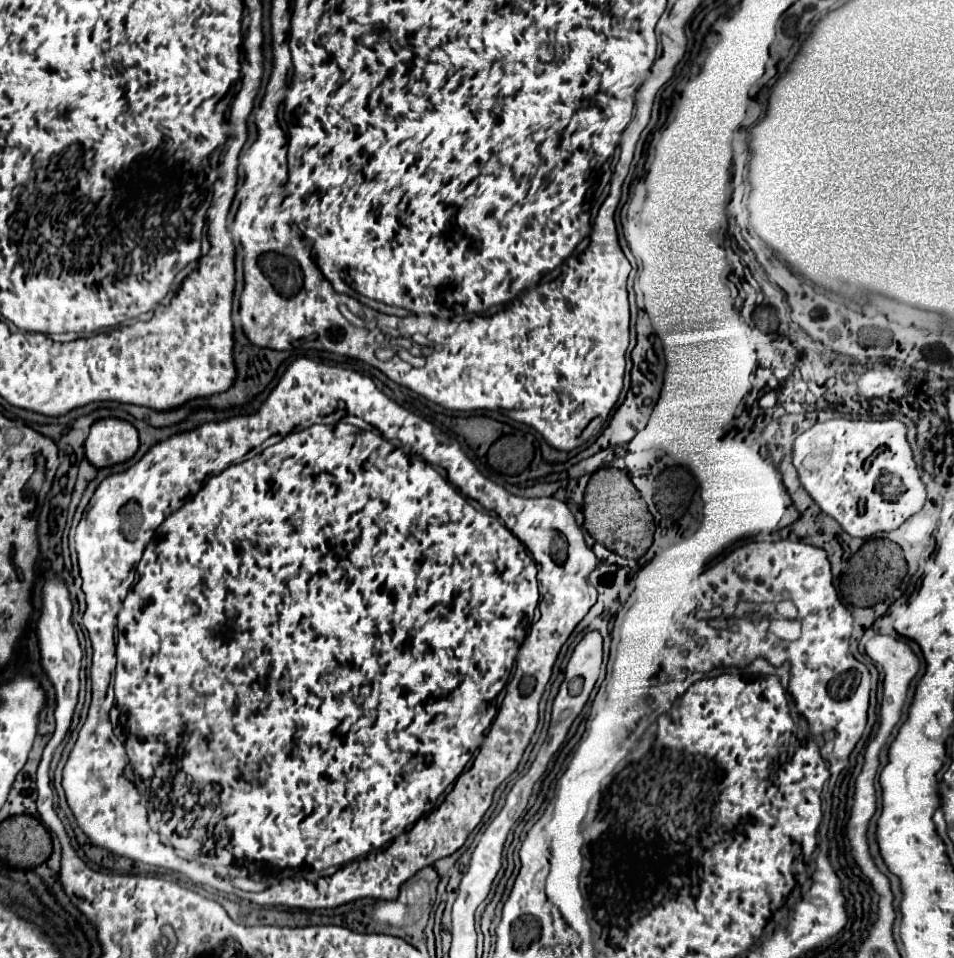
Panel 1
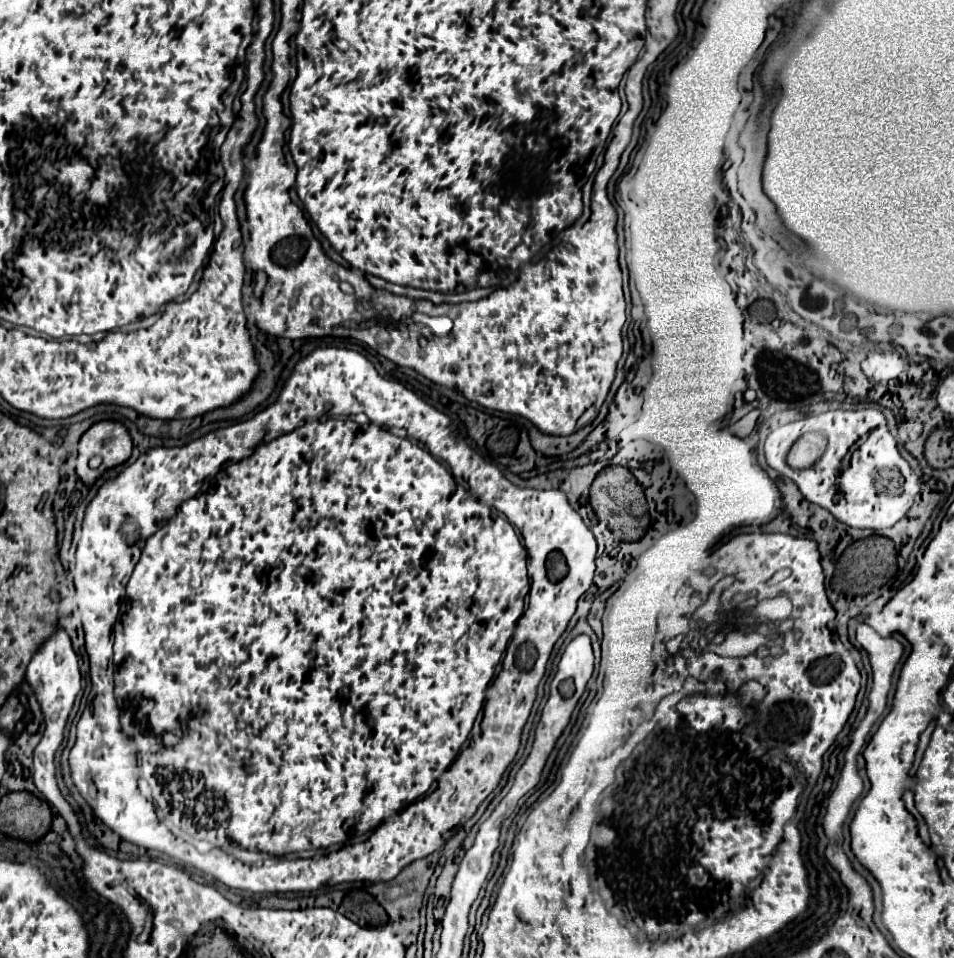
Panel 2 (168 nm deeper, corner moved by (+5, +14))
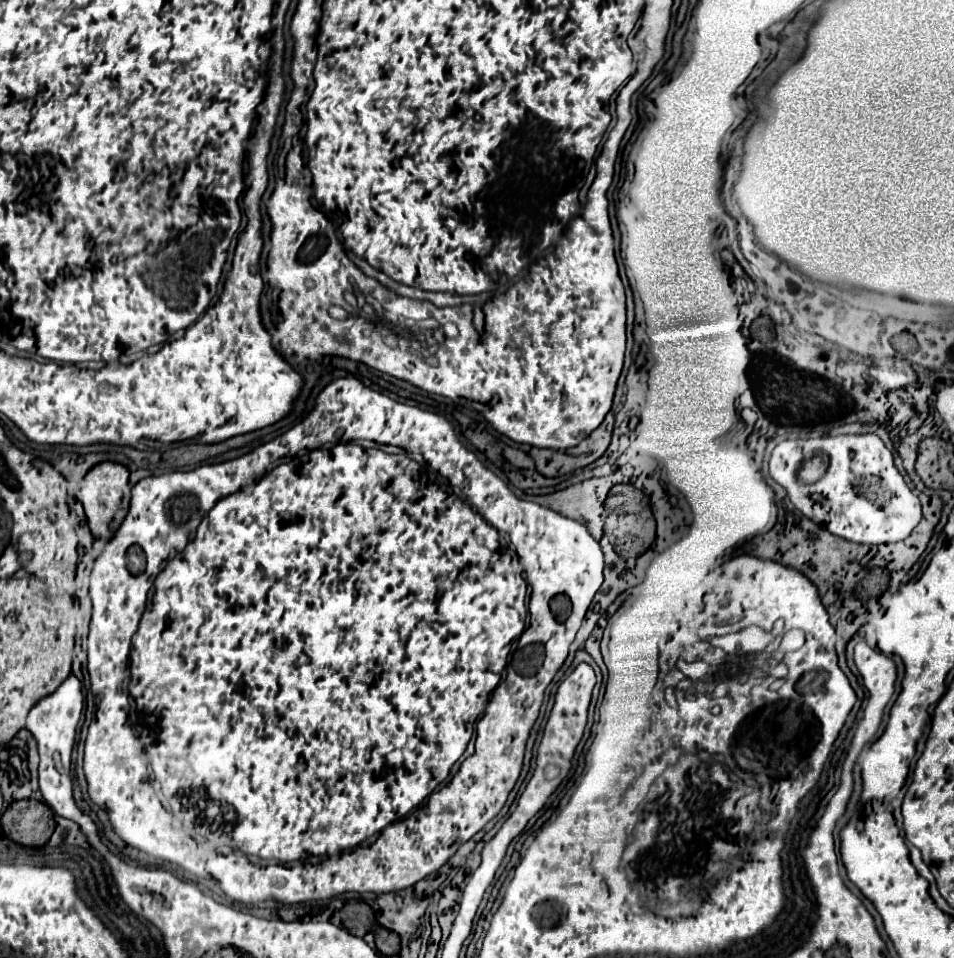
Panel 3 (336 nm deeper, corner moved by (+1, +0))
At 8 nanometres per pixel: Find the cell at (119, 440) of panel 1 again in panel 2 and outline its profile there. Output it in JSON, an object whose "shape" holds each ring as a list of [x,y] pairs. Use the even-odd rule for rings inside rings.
{"shape":[[[116,421],[96,423],[82,435],[78,443],[76,473],[86,487],[92,487],[104,475],[104,471],[128,461],[130,453],[132,453],[132,439],[124,425]],[[94,455],[102,457],[102,465],[98,469],[88,467],[88,461]]]}

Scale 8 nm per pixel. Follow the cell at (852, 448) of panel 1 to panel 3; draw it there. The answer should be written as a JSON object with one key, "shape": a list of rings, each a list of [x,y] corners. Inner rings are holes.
{"shape":[[[874,433],[782,441],[772,451],[770,477],[786,489],[794,507],[806,517],[826,525],[826,529],[834,535],[854,543],[879,545],[906,539],[922,519],[920,499],[910,491],[898,473],[892,451],[886,449],[882,439]],[[812,453],[828,453],[830,467],[824,479],[804,485],[796,479],[796,469]],[[814,493],[822,493],[826,497],[826,507],[812,499]]]}

